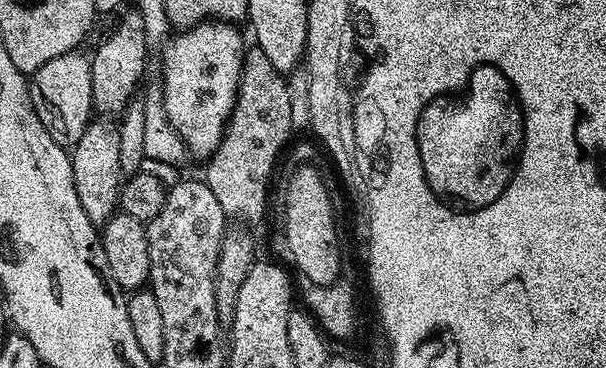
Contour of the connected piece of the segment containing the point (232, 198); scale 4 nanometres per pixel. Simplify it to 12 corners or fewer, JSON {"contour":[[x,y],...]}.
{"contour":[[251,46],[204,181],[258,223],[294,131],[287,76]]}

